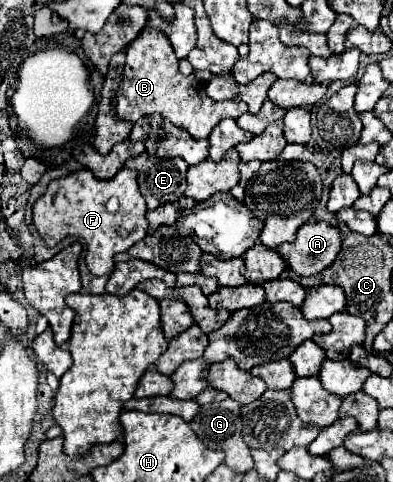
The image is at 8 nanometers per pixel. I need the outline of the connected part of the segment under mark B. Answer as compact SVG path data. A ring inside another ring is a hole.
M144 30L130 44L126 52L124 76L116 90L116 116L120 120L136 122L142 116L160 114L176 126L186 128L194 140L206 140L222 118L240 118L244 112L248 112L248 106L242 100L214 102L206 96L204 82L194 76L182 76L178 70L178 58L162 32Z

